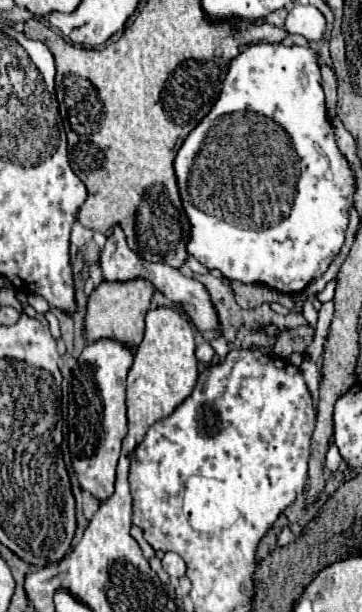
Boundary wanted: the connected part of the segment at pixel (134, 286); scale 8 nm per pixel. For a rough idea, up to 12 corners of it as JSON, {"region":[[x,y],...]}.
{"region":[[101,282],[87,302],[87,342],[139,346],[153,284]]}

